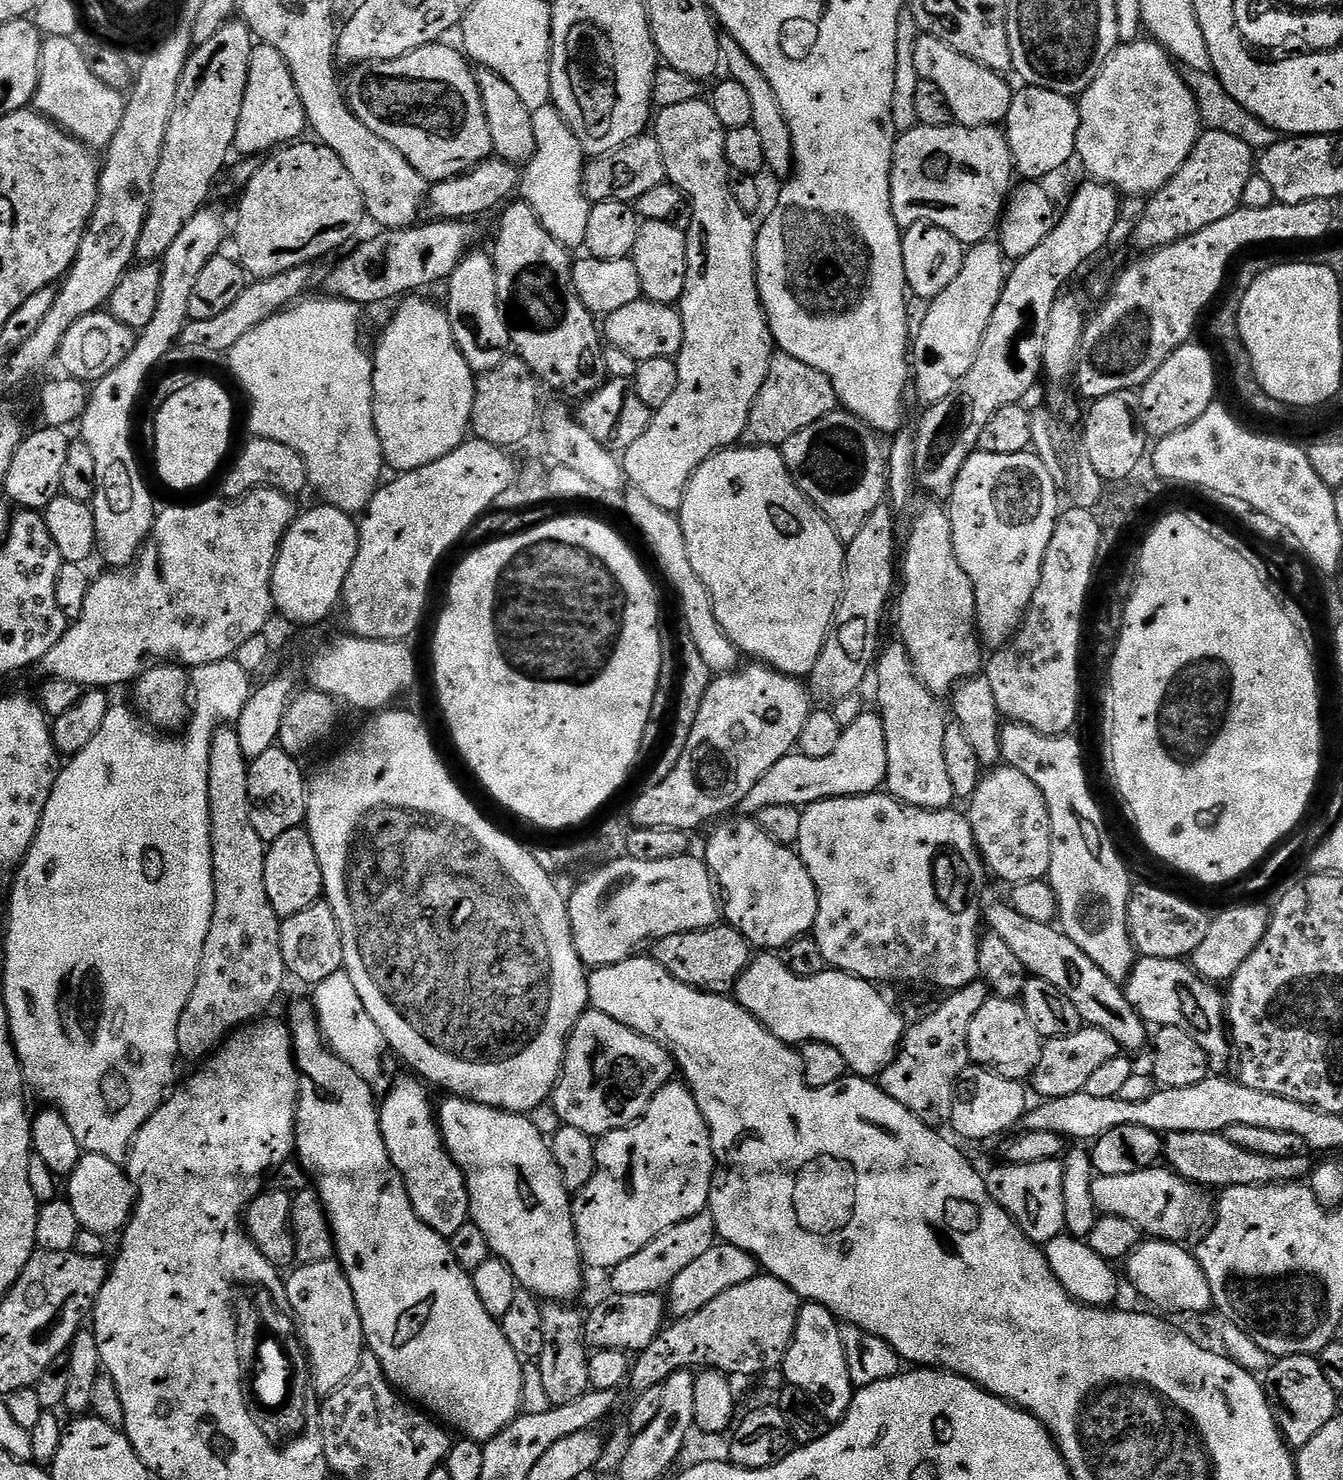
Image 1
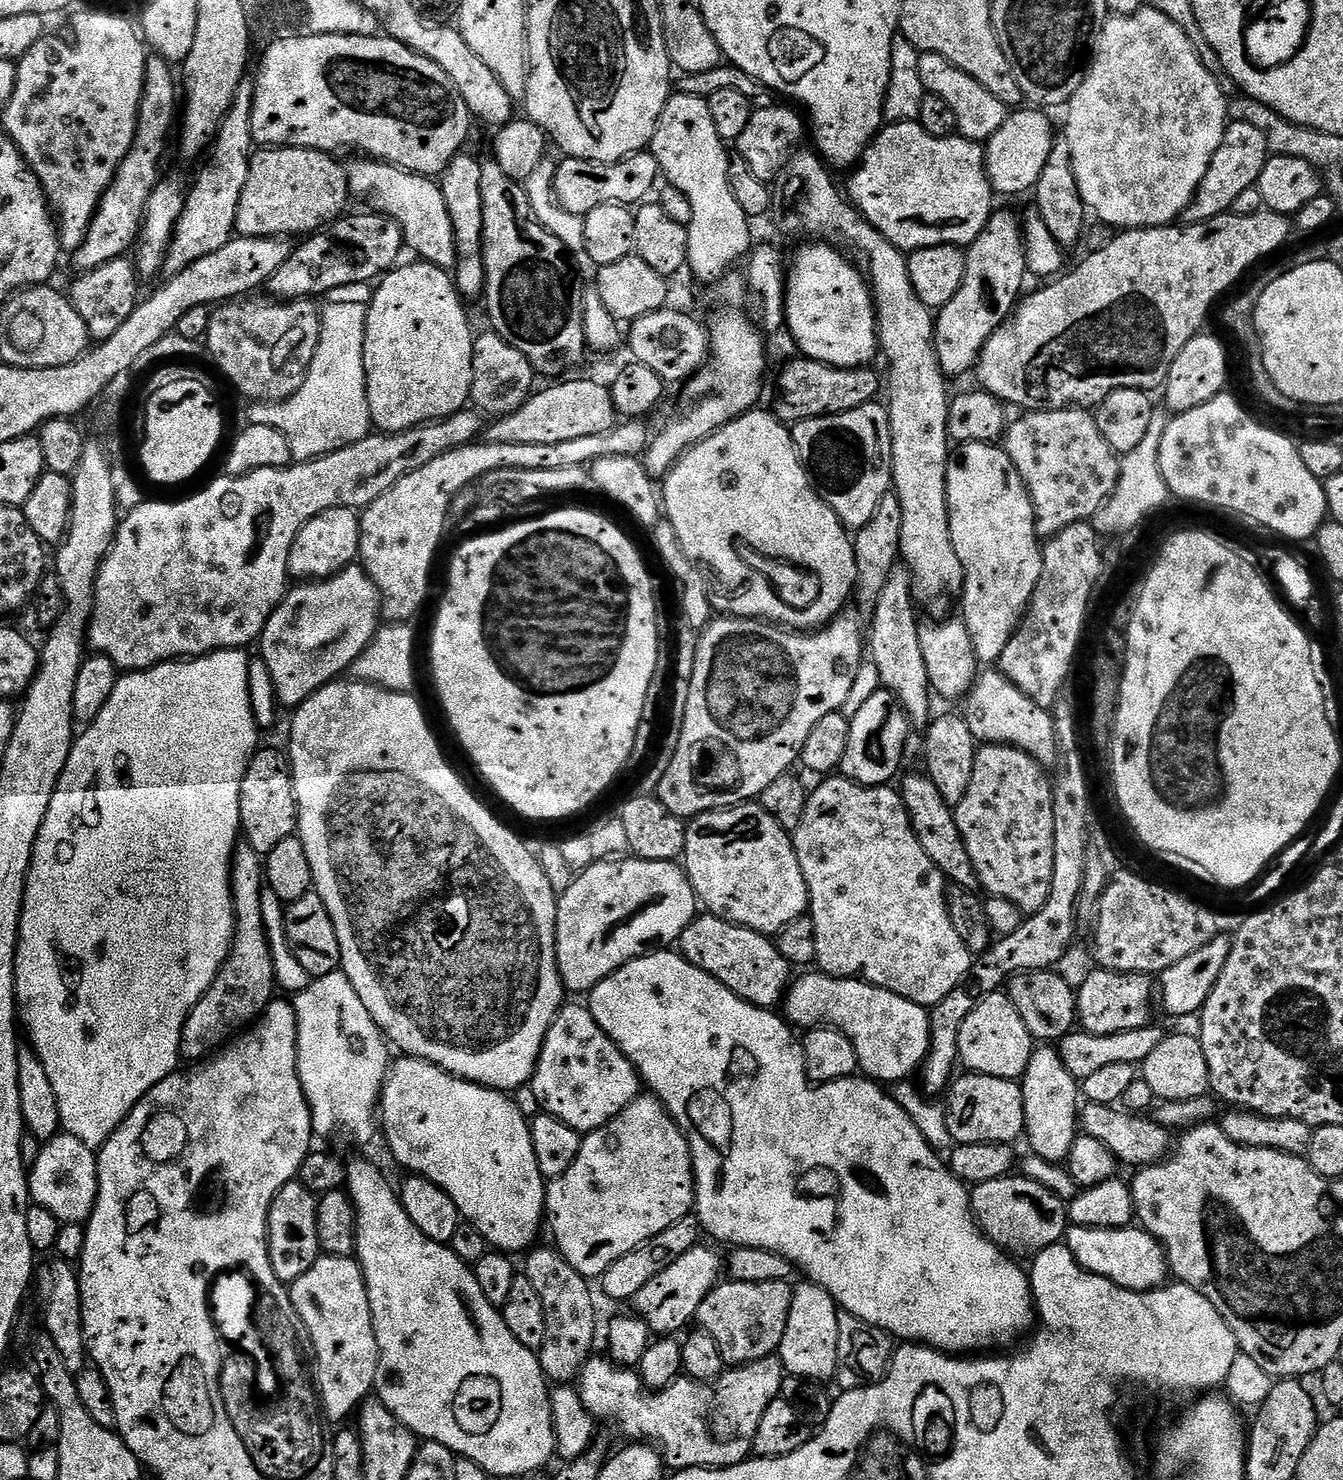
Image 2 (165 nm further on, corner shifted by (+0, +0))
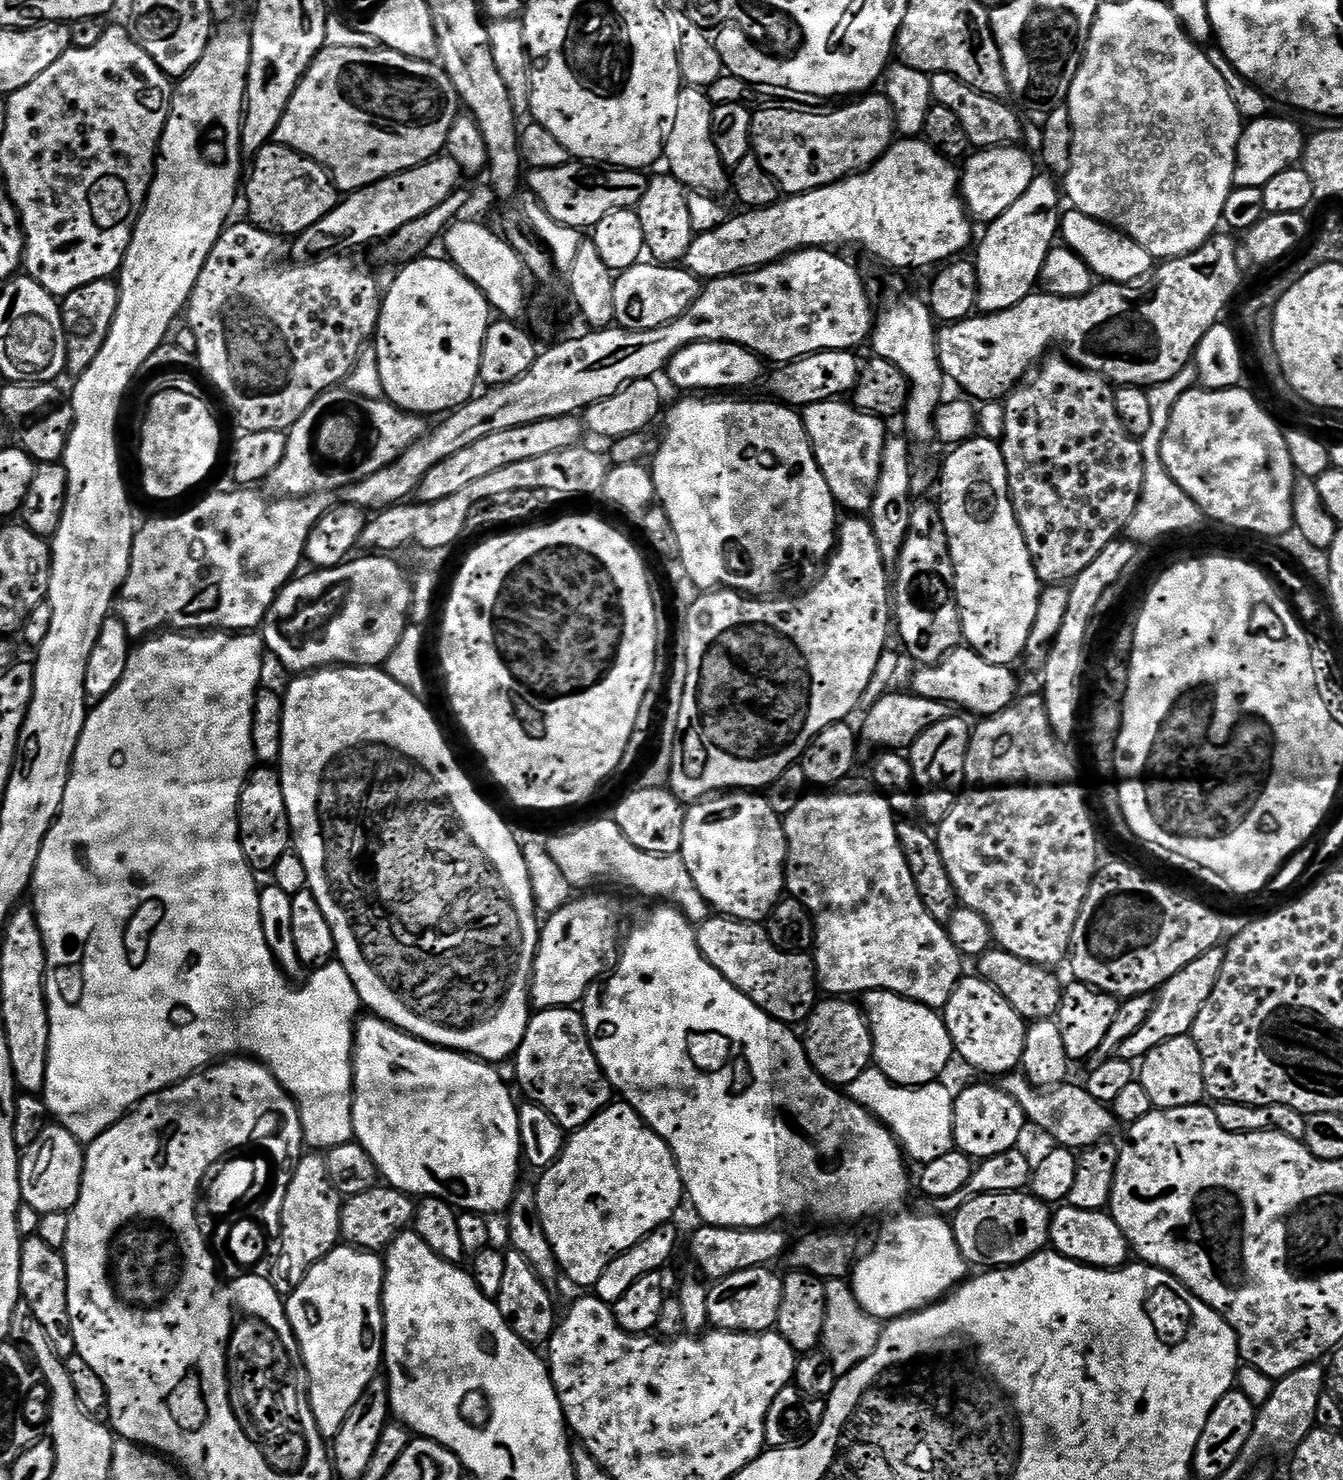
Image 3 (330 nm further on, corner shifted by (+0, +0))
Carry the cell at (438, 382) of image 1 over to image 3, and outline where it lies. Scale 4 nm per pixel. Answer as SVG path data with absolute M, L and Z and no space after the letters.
M419 258L405 263L404 268L386 288L380 306L380 321L376 327L374 347L378 354L378 374L383 399L403 412L415 412L432 418L435 412L447 414L477 395L480 384L482 342L494 313L486 298L463 276L447 258Z

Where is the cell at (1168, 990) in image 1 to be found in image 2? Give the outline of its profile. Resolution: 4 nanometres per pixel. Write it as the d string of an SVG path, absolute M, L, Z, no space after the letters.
M1097 967L1081 984L1076 993L1076 1015L1083 1031L1090 1034L1122 1034L1149 1023L1154 1008L1154 984L1142 974L1111 972Z

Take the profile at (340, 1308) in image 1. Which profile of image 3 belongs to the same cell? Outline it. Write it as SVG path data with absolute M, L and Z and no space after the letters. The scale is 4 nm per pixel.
M337 1246L333 1248L330 1254L326 1254L326 1258L322 1258L304 1275L302 1278L302 1286L298 1286L298 1290L294 1290L292 1295L287 1297L286 1311L292 1332L296 1336L297 1342L300 1343L300 1353L304 1359L304 1368L308 1371L310 1381L308 1385L308 1397L310 1398L310 1406L314 1410L314 1422L318 1422L318 1430L324 1436L325 1441L330 1442L338 1434L338 1430L342 1430L342 1422L346 1422L346 1414L350 1414L350 1410L354 1410L354 1406L358 1406L358 1398L365 1396L366 1386L370 1386L370 1382L377 1379L378 1373L382 1368L382 1361L384 1359L383 1259L381 1259L377 1253L366 1252L363 1248L354 1248L351 1246Z

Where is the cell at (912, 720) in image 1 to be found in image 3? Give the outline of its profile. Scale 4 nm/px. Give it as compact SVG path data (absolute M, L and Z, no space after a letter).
M889 435L882 450L882 470L878 474L878 486L874 490L874 502L866 514L872 521L874 538L878 538L878 550L882 550L884 563L892 566L902 554L906 534L910 530L914 499L910 490L910 476L914 463L914 453L908 449L910 440L907 435Z

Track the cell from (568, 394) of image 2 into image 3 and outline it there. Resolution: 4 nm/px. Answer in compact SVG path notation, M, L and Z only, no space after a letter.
M579 415L546 418L542 422L530 422L530 426L514 426L514 430L501 430L486 438L478 438L471 446L456 451L450 458L438 462L422 478L416 487L414 496L421 504L442 502L442 498L450 498L450 494L458 494L458 490L470 486L477 478L486 478L486 474L494 474L494 470L502 470L502 466L510 466L510 462L527 462L529 458L539 458L542 454L552 454L554 450L575 448L581 443L580 435L586 429Z

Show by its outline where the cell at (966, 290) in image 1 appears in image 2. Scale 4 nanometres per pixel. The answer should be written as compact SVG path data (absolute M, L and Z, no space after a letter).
M1000 210L993 211L990 222L982 230L980 237L974 241L974 243L967 245L966 255L964 257L966 262L966 271L964 272L964 282L960 287L958 294L954 296L946 304L944 308L939 309L938 315L935 317L936 321L936 353L938 354L938 362L940 363L940 368L944 371L944 375L949 378L955 378L955 376L964 376L973 371L977 362L980 361L980 351L986 346L986 342L994 334L994 330L998 330L1002 327L1005 320L1012 315L1018 301L1021 299L1022 293L1025 291L1024 288L1024 276L1029 275L1029 270L1027 268L1027 254L1024 250L1024 229L1022 227L1022 220L1019 215L1012 212L1000 212Z

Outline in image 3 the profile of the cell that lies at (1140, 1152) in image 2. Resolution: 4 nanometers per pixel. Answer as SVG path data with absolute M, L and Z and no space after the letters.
M1017 1070L999 1077L998 1087L1022 1106L1024 1119L1031 1127L1033 1124L1041 1128L1059 1147L1083 1150L1109 1139L1111 1132L1118 1128L1118 1121L1109 1105L1098 1102L1098 1098L1090 1098L1083 1083L1072 1083L1037 1086L1028 1081L1023 1071Z

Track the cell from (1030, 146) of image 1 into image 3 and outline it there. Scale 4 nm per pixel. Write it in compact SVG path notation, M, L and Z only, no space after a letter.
M1005 146L1002 148L982 148L973 151L963 161L960 172L960 195L964 197L964 206L973 221L991 222L997 220L1030 186L1030 182L1038 175L1038 164L1033 153L1023 146Z

